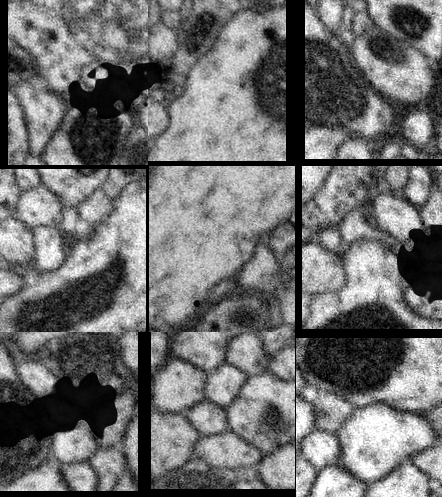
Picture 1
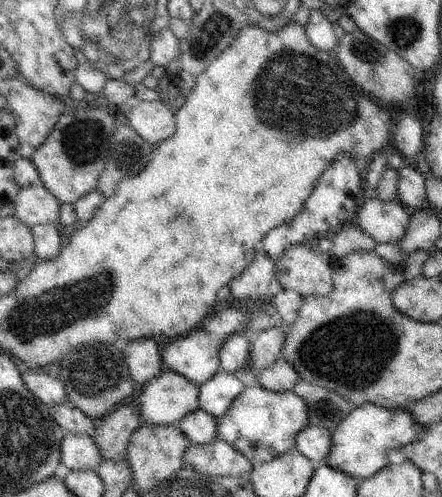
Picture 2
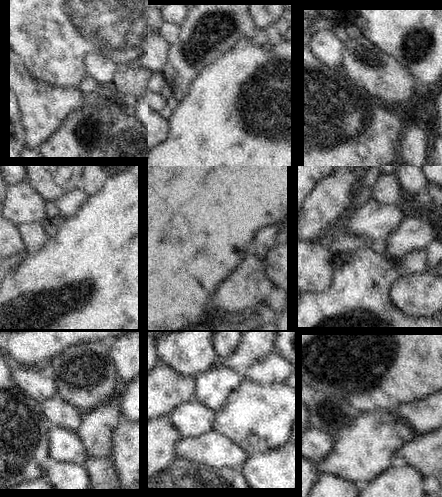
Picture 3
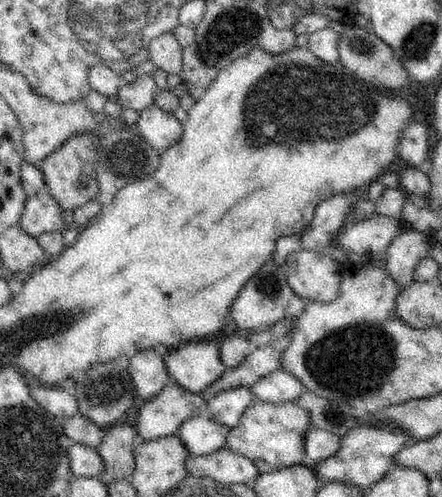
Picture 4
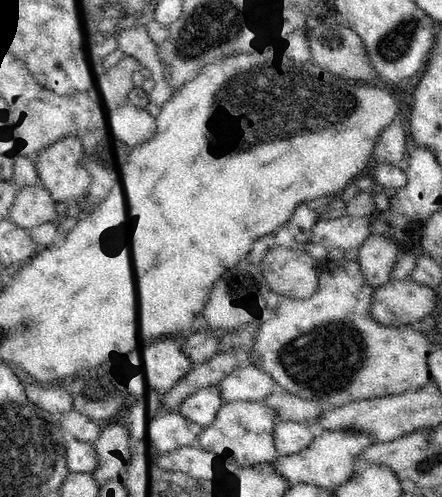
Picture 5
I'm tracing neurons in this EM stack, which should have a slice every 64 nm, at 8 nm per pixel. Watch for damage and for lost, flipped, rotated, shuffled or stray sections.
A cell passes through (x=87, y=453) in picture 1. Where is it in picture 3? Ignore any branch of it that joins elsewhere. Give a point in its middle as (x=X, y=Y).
(x=66, y=446)

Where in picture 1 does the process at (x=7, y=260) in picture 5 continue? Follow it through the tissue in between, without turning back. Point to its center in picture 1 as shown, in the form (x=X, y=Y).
(x=13, y=239)

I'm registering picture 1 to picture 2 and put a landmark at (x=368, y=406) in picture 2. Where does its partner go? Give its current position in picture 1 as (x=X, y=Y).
(x=369, y=412)

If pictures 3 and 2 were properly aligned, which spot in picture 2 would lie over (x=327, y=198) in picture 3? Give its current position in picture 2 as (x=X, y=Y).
(x=324, y=202)

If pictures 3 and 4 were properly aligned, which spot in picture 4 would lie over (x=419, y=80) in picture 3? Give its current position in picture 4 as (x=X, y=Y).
(x=422, y=74)

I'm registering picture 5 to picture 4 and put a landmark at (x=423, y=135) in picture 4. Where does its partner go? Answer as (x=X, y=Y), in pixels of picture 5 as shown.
(x=403, y=132)

